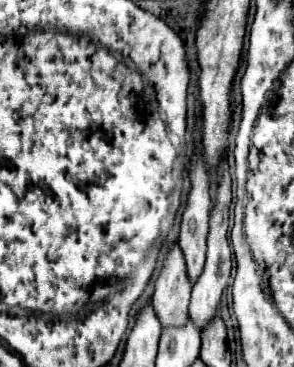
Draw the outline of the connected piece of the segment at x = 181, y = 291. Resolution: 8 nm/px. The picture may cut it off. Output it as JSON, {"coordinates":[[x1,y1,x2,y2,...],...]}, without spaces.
{"coordinates":[[172,246,168,252,168,258,164,262,164,268,156,280,156,292,152,296,152,308,156,312,156,318,160,320,162,328,170,326,184,326,188,322,188,302,190,302,190,290,188,278,184,278,184,256,180,254,180,246]]}

